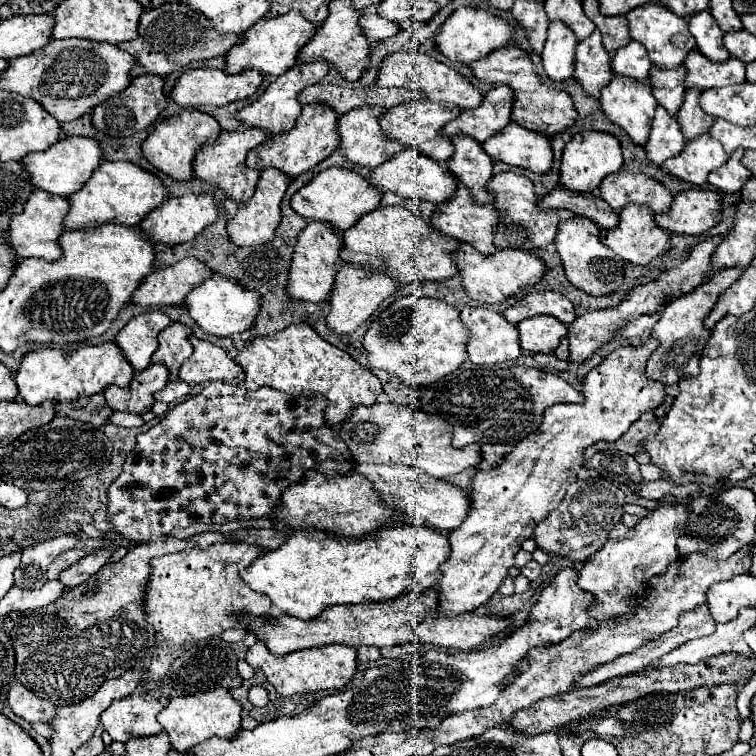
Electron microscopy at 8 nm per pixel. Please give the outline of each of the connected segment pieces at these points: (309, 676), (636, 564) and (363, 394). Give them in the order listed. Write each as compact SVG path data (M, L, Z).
M255 642L247 650L247 664L251 668L259 668L271 686L281 696L293 696L293 694L313 694L317 690L335 690L349 684L357 672L357 650L351 646L323 646L323 648L311 648L311 650L299 650L287 656L273 656L267 652L265 644Z
M661 502L657 510L641 518L639 524L631 528L623 538L607 540L603 548L585 562L585 566L579 570L577 584L581 590L593 594L595 598L595 602L587 608L589 618L607 620L607 618L615 618L619 614L629 612L631 606L625 604L625 598L641 596L641 590L649 586L651 578L667 572L667 564L671 564L671 560L677 560L679 556L675 540L683 536L683 532L677 532L677 528L685 526L687 514L689 512L685 504L673 506L673 504Z
M293 324L273 336L257 336L253 338L241 352L237 352L235 362L245 370L247 378L245 378L245 386L249 390L257 390L263 386L293 394L293 396L315 396L315 394L323 394L329 400L329 408L325 410L325 420L327 424L331 424L333 428L343 424L347 418L351 418L353 408L357 406L371 406L377 402L377 396L383 392L381 390L381 382L379 378L369 372L367 368L363 368L357 360L353 360L347 352L335 348L333 344L325 342L311 326L307 324Z

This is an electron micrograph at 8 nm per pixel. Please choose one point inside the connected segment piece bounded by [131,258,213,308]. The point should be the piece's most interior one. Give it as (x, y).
(168, 286)

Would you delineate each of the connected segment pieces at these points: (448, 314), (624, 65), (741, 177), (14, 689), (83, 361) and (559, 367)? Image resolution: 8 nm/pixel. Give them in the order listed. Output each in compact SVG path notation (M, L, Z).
M405 296L395 300L391 306L387 306L383 312L379 312L373 322L369 324L365 336L363 336L363 348L367 352L367 360L371 366L381 368L393 376L397 376L403 384L413 386L413 388L421 388L427 384L433 384L437 380L441 380L443 376L451 374L453 370L457 370L465 360L467 360L467 344L469 332L465 330L459 312L435 298L413 298L413 296Z
M629 42L625 48L619 48L615 58L611 58L611 72L617 76L627 76L633 80L645 80L649 76L649 56L639 42Z
M737 148L721 168L709 174L709 184L727 194L737 192L751 178L751 172L745 166L741 166L741 156L743 148Z
M23 684L11 686L11 690L7 694L7 702L9 702L11 710L27 722L45 722L55 716L55 706L51 702L35 696L27 688L23 688Z
M105 342L99 346L81 346L73 352L65 352L59 348L41 348L29 352L23 358L15 382L19 386L21 400L31 406L37 406L43 404L45 400L73 402L79 398L89 398L93 394L103 392L111 384L119 388L127 388L131 378L133 378L133 368L125 360L121 348L115 342Z
M533 354L533 358L539 368L549 372L565 372L569 368L569 362L559 360L555 354Z

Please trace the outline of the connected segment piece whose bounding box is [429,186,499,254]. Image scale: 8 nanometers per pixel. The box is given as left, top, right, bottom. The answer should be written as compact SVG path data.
M459 186L449 200L445 200L443 204L439 204L435 208L435 212L433 212L433 216L431 216L429 222L441 234L451 236L457 242L467 242L475 250L479 250L481 254L491 254L491 252L497 250L493 246L493 226L497 224L497 220L499 220L499 214L497 214L497 210L493 206L477 206L473 202L469 190L465 186Z

